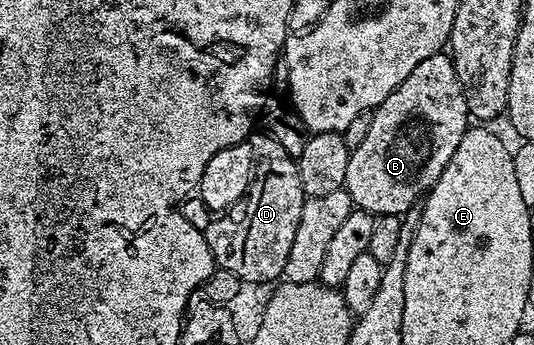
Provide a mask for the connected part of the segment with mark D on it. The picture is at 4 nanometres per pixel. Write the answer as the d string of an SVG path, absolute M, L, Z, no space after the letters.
M250 134L245 140L250 144L250 168L248 168L248 180L258 180L254 186L254 192L246 202L238 206L230 214L230 218L222 221L222 228L232 232L232 237L224 236L219 240L214 234L208 236L208 245L212 251L212 259L219 267L230 270L230 274L238 274L242 282L262 282L272 284L279 281L284 274L286 258L290 258L290 245L294 242L294 234L298 234L298 222L302 218L302 206L305 202L300 171L296 168L296 160L274 138L263 134Z

